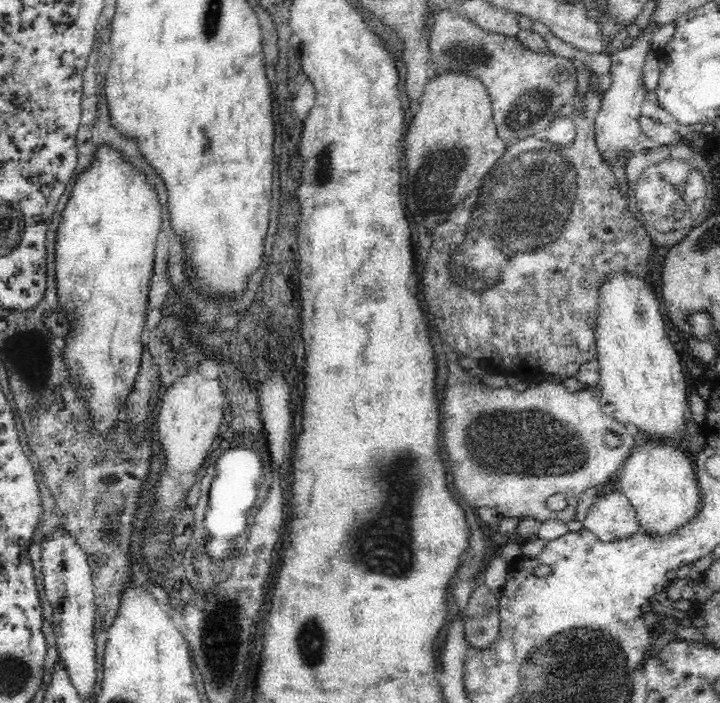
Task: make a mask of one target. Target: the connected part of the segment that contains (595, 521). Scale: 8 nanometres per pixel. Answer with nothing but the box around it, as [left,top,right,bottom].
[583,492,643,542]

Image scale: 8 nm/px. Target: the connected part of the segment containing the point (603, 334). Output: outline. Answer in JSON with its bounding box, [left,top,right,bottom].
[593,270,688,440]

